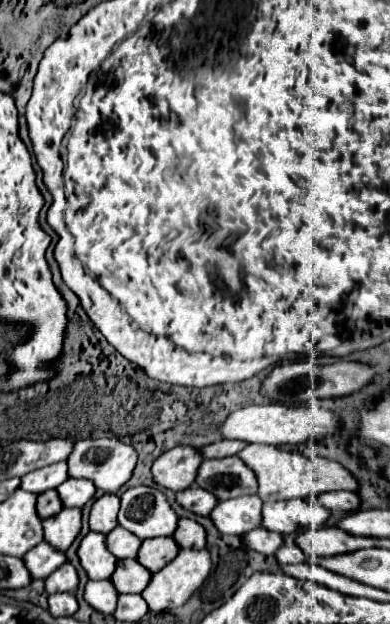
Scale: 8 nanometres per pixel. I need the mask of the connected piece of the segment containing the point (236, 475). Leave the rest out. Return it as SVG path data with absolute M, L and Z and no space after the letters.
M239 457L207 459L199 467L195 485L215 493L221 501L241 495L255 495L259 489L255 473L251 473L251 469L247 469Z

